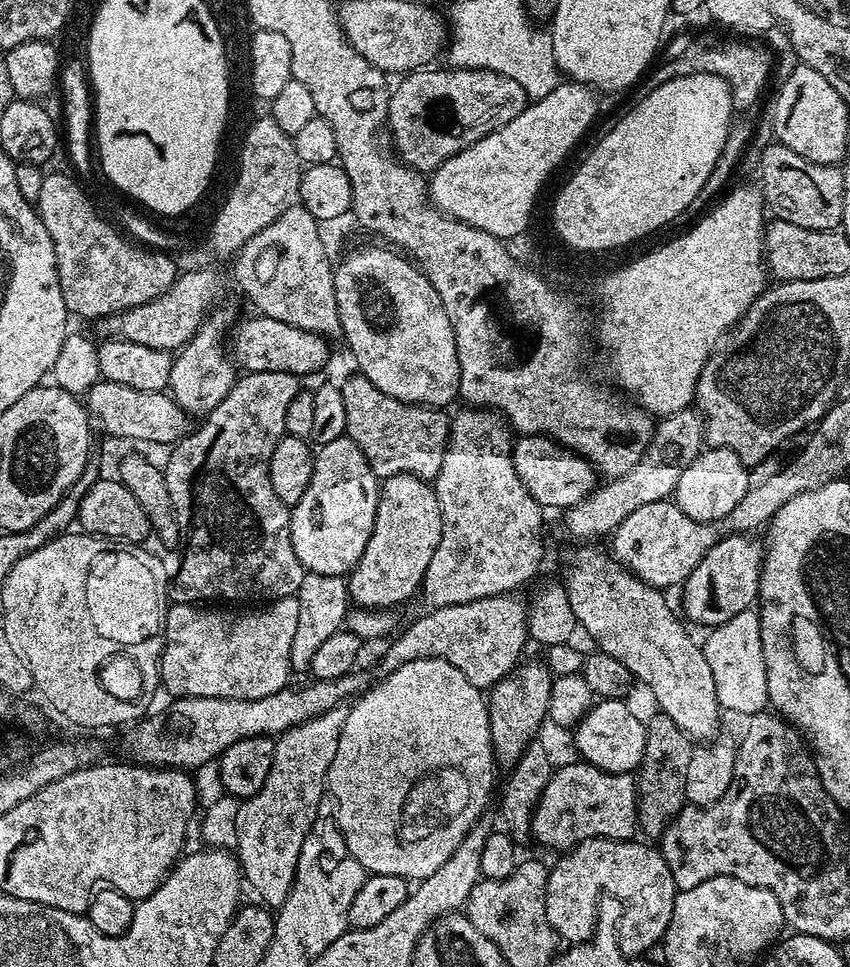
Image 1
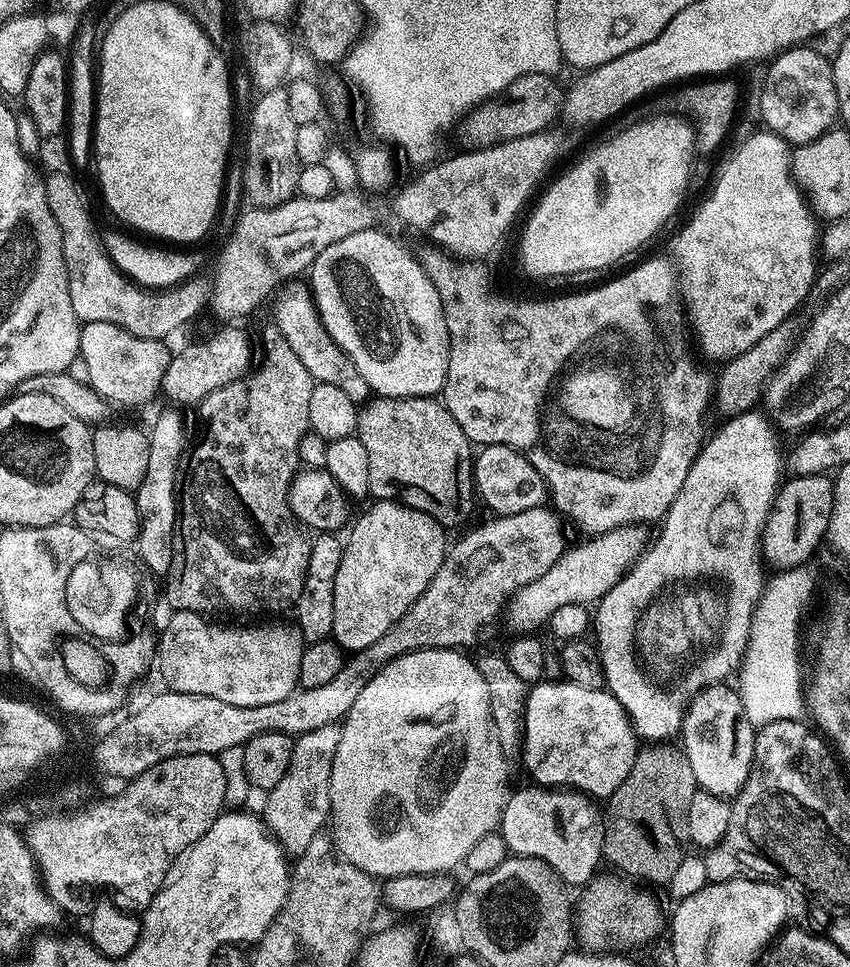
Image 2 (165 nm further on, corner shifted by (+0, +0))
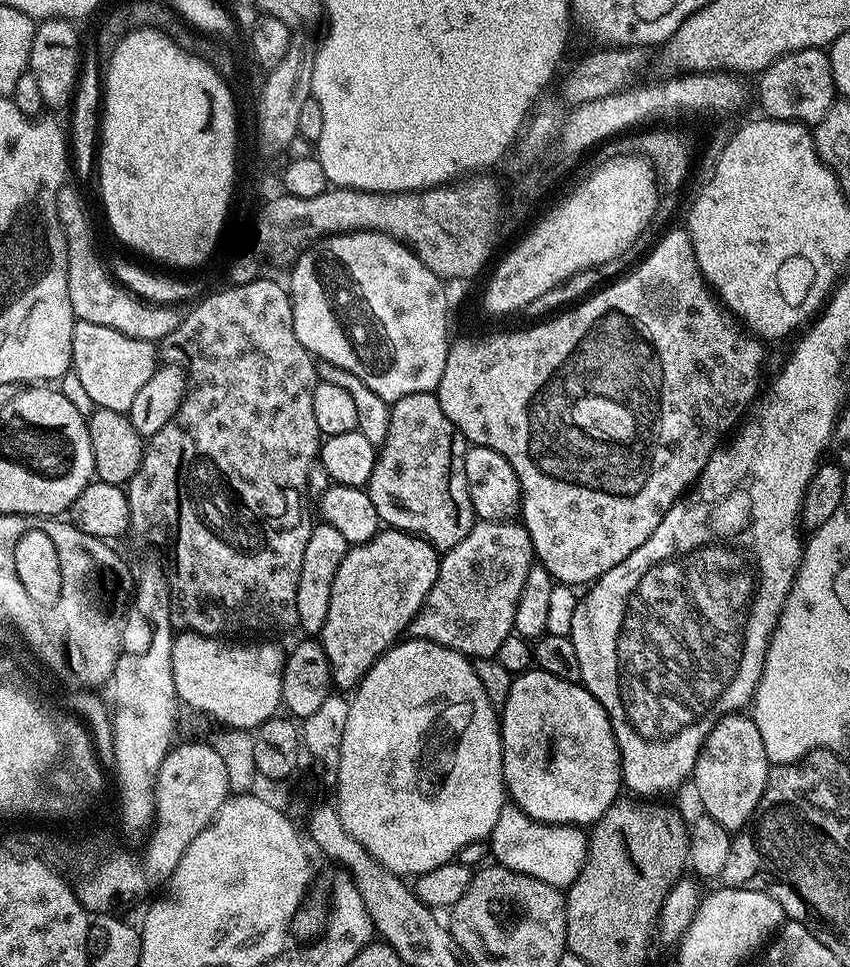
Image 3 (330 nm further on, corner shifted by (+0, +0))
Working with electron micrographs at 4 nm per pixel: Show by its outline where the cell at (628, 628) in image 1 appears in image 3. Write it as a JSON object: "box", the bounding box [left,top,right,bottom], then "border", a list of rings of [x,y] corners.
{"box":[690,714,769,834],"border":[[[733,714],[721,719],[708,735],[698,754],[690,780],[691,783],[696,783],[696,796],[704,807],[701,809],[707,816],[714,818],[714,822],[728,829],[729,833],[735,834],[755,816],[762,794],[766,790],[769,771],[766,746],[762,746],[762,734],[758,734],[758,726],[752,721],[751,715]]]}

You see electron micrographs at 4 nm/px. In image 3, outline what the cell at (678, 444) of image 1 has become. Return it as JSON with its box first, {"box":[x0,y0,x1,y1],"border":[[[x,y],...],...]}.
{"box":[410,520,534,658],"border":[[[481,520],[473,523],[470,534],[458,542],[458,546],[447,549],[440,556],[440,569],[430,594],[424,599],[424,607],[416,611],[410,632],[415,639],[429,640],[438,646],[460,652],[469,658],[495,657],[498,646],[513,635],[516,603],[526,583],[527,574],[534,565],[534,553],[528,532],[523,523],[503,520]]]}

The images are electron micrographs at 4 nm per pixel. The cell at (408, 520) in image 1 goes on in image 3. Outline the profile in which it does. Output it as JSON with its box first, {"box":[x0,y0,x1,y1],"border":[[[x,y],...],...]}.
{"box":[318,527,439,689],"border":[[[385,527],[376,533],[371,542],[349,547],[346,558],[342,558],[342,566],[338,566],[338,574],[334,574],[330,610],[326,610],[324,628],[318,633],[332,671],[332,683],[337,689],[355,689],[377,658],[383,656],[409,631],[416,611],[424,607],[424,599],[430,594],[430,586],[434,586],[439,569],[437,549],[420,536],[399,532],[396,528]]]}

